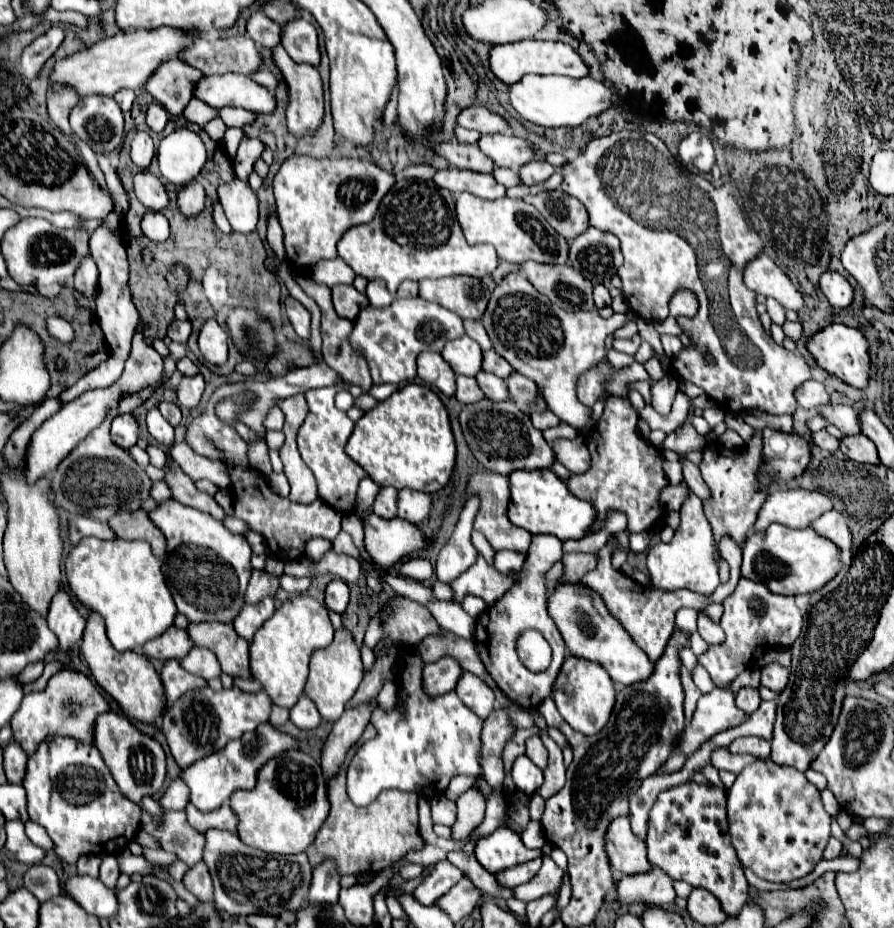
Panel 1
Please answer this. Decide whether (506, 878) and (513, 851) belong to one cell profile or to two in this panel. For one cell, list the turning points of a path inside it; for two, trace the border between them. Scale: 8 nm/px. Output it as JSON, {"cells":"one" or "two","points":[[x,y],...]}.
{"cells":"two","points":[[496,876],[498,874],[501,874],[504,870],[525,864],[526,862],[533,860],[534,858],[543,858]]}

